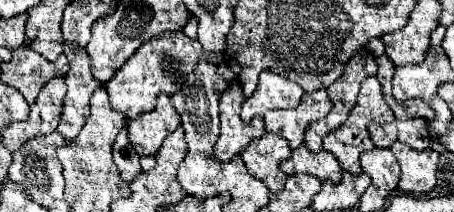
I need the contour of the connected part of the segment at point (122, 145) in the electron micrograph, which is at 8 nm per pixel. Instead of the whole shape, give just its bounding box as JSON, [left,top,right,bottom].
[112,118,142,182]

